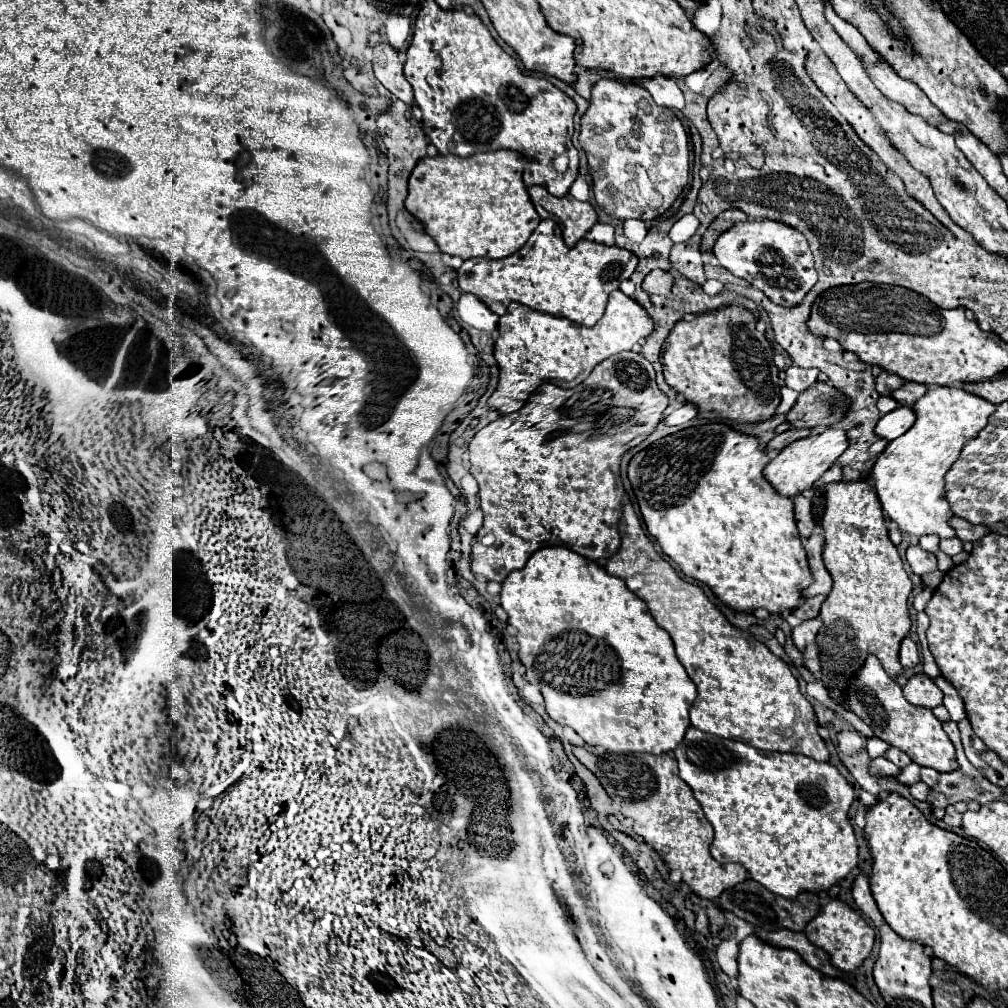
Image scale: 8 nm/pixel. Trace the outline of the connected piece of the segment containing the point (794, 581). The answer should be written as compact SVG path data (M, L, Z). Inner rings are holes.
M705 423L701 427L689 427L683 429L679 433L673 433L669 437L659 439L657 443L649 445L647 449L639 451L631 463L629 463L629 481L633 485L637 503L639 503L639 511L645 519L645 527L649 531L649 535L659 543L661 551L679 565L679 569L685 573L685 577L697 579L701 583L705 583L719 601L723 601L727 607L731 607L733 611L755 611L755 609L767 609L771 615L783 615L785 611L793 611L799 607L801 599L803 599L803 589L807 589L813 583L809 565L807 565L807 557L805 557L805 549L801 545L797 527L795 527L795 517L793 517L793 503L787 497L781 497L771 483L763 477L763 469L769 463L769 455L765 449L759 449L757 437L749 437L749 435L741 435L737 431L733 431L731 427L723 425L723 423Z

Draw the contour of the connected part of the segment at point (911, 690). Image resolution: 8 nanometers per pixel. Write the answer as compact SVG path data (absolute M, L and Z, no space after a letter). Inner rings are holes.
M925 673L913 675L907 685L903 687L905 699L915 705L915 707L925 707L925 709L935 709L937 705L943 703L943 693L941 689L927 677Z

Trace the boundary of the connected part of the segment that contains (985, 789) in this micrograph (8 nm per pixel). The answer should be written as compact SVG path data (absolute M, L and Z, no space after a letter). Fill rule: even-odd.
M953 743L957 751L959 767L953 773L945 773L937 779L937 783L931 787L927 803L931 807L949 807L957 801L977 801L979 805L987 805L991 801L997 801L1003 795L1003 789L997 789L991 781L985 781L977 769L969 763L969 759L963 753L961 743Z

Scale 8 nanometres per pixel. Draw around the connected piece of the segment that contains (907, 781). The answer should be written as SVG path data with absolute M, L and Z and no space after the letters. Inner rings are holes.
M911 763L911 765L907 765L903 771L899 771L899 773L895 775L895 779L897 779L899 783L903 783L903 785L913 785L913 783L919 781L919 769L921 769L921 767L917 767L915 763Z

